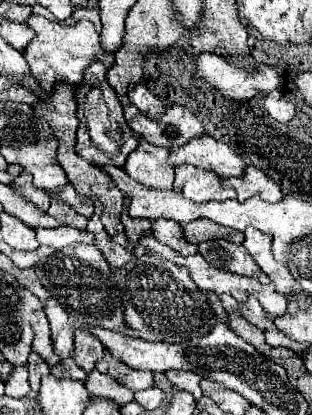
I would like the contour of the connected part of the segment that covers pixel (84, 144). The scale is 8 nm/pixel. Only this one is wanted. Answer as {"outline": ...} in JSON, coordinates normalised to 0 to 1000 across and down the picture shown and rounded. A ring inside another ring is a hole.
{"outline":[[[295,154],[288,164],[276,164],[269,173],[269,193],[244,207],[244,236],[250,236],[250,284],[256,284],[256,308],[250,308],[250,342],[244,342],[244,366],[263,371],[263,381],[276,381],[295,395],[365,395],[365,400],[391,400],[410,381],[410,371],[442,352],[442,323],[429,323],[429,313],[417,313],[397,275],[391,275],[391,251],[378,246],[365,217],[346,202],[340,159],[327,154]],[[295,280],[321,280],[327,289],[327,318],[314,323],[314,308],[301,313],[288,294]]]}

